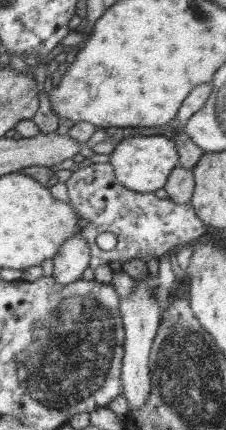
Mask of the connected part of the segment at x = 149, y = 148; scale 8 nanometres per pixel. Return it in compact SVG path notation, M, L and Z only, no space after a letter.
M157 135L121 139L118 143L114 143L108 155L108 163L112 166L116 181L128 190L139 193L153 193L157 189L162 189L177 161L173 140Z

